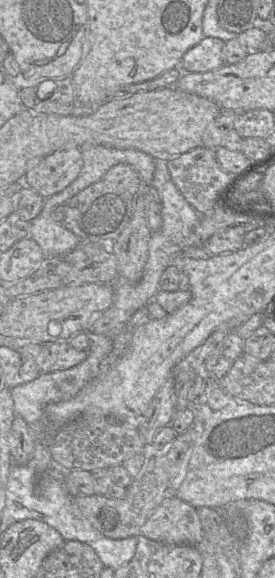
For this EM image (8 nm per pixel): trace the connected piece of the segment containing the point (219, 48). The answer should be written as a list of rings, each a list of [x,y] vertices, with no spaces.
[[[204,37],[182,57],[180,69],[183,73],[207,72],[224,65],[225,41]]]

